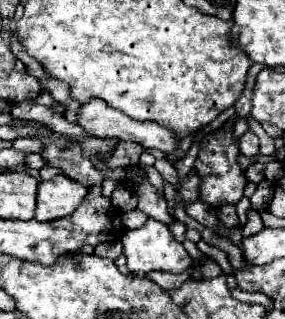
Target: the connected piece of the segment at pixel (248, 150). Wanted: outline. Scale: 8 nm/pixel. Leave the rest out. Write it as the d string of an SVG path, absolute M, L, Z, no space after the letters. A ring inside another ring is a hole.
M245 132L239 138L239 152L243 156L257 156L259 154L259 138L253 132Z

